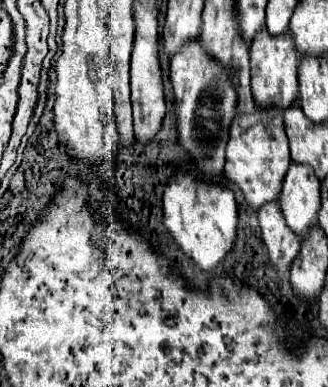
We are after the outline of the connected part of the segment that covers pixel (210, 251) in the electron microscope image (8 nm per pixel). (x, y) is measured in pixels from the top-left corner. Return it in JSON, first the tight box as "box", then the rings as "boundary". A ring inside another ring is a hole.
{"box":[163,173,237,271],"boundary":[[[177,173],[163,193],[163,227],[201,271],[213,271],[233,249],[237,235],[237,205],[233,191],[195,179],[191,173]]]}

